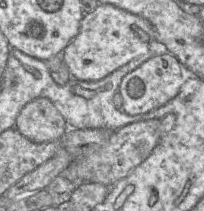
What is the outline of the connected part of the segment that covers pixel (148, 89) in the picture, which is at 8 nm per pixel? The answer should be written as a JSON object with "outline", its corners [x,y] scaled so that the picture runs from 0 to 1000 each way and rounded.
{"outline":[[[838,251],[755,265],[598,374],[583,436],[603,464],[603,526],[627,545],[686,545],[814,493],[877,441],[917,360],[897,308]]]}

